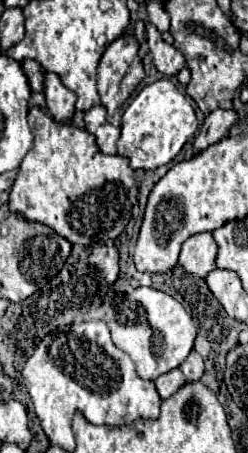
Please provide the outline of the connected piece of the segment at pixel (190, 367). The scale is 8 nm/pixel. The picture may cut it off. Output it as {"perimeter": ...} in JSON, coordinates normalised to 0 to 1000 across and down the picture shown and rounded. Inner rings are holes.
{"perimeter":[[[774,775],[758,784],[758,792],[726,806],[726,819],[742,823],[750,841],[766,841],[766,845],[806,841],[806,832],[823,828],[823,797],[815,797],[815,788],[790,775]]]}

